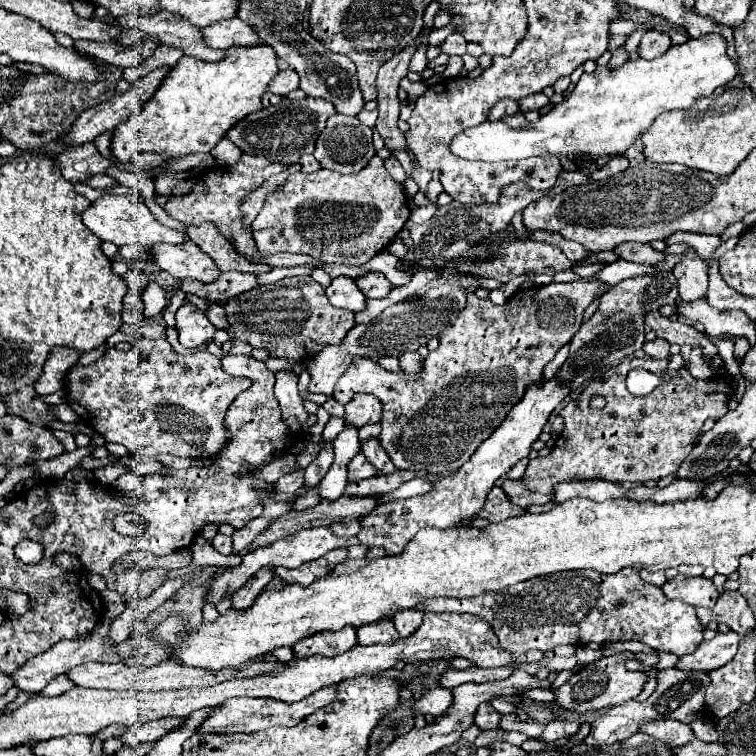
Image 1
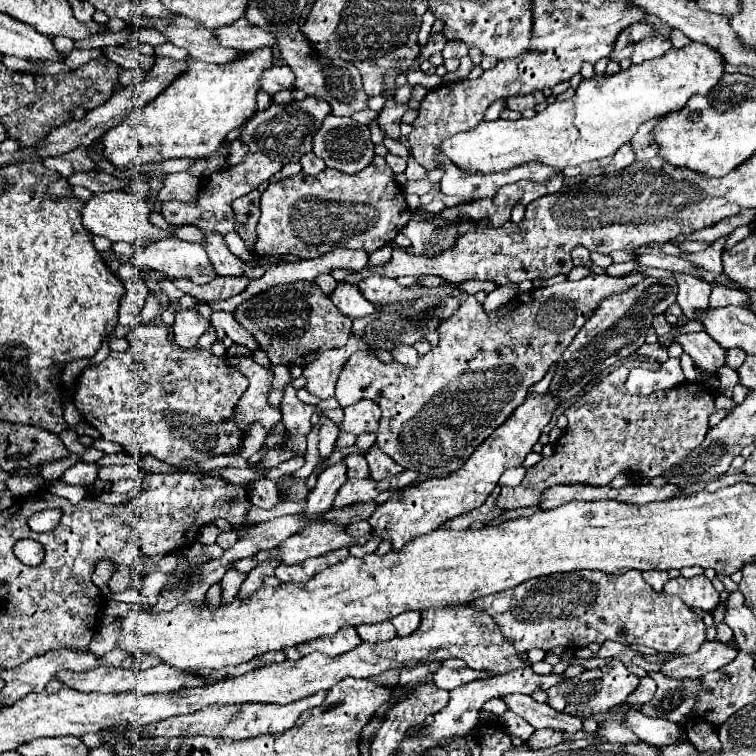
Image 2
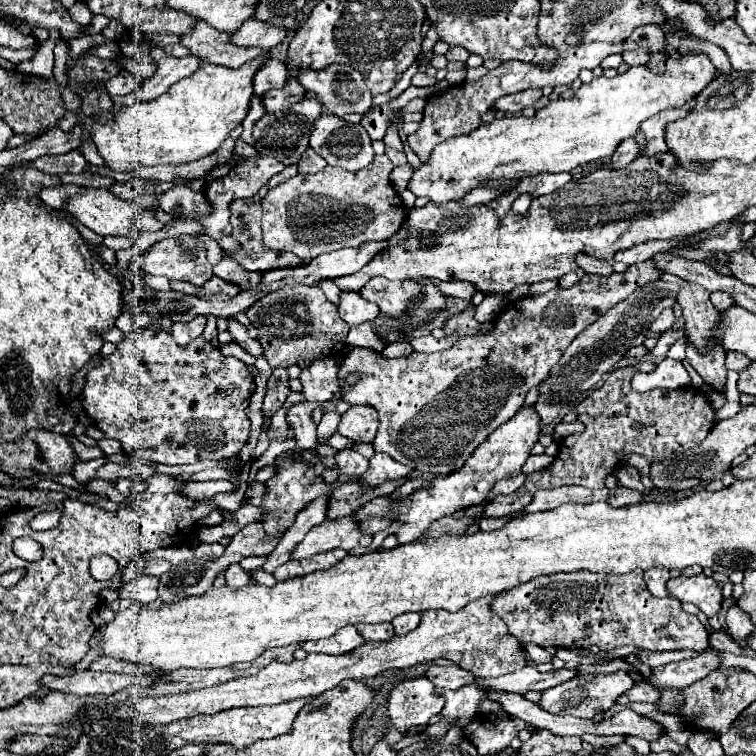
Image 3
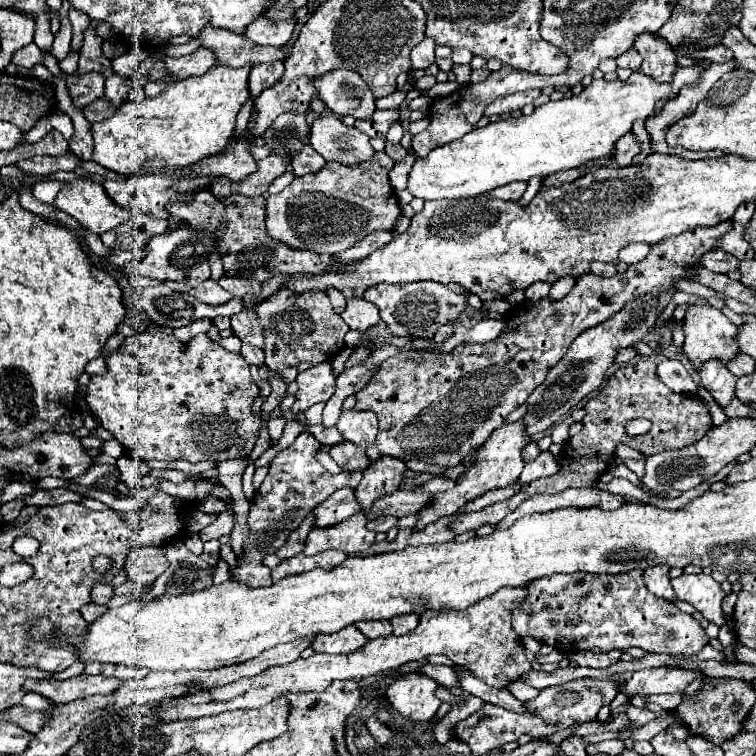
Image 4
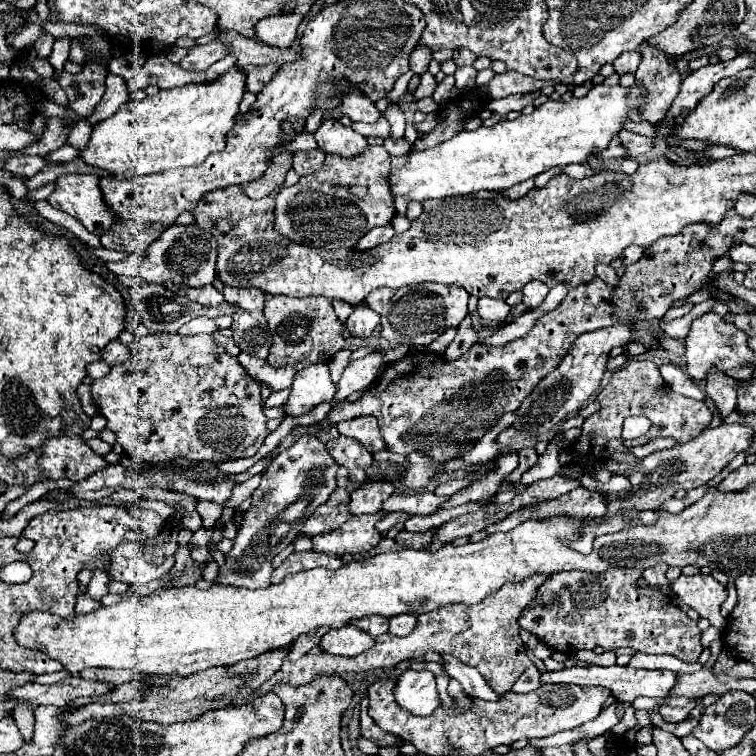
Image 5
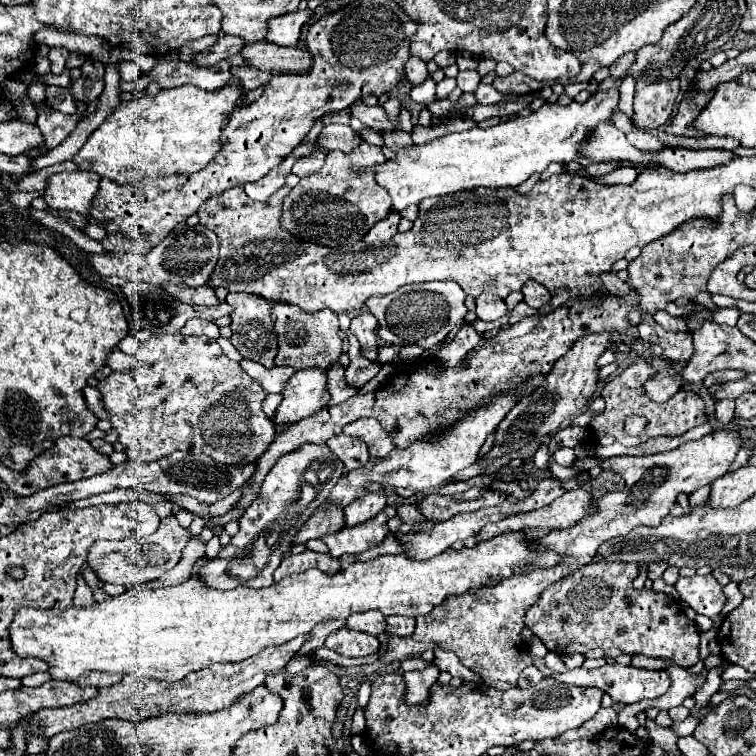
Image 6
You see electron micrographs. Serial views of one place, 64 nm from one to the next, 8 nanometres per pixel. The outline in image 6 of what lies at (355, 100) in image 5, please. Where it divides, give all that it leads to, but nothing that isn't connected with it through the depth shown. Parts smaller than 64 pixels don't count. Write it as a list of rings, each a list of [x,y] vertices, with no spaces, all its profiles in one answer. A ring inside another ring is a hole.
[[[356,102],[352,104],[350,108],[352,116],[358,118],[362,124],[378,130],[378,132],[390,132],[390,130],[396,130],[394,122],[388,120],[388,114],[384,108],[372,108],[372,106],[366,106],[362,102]]]

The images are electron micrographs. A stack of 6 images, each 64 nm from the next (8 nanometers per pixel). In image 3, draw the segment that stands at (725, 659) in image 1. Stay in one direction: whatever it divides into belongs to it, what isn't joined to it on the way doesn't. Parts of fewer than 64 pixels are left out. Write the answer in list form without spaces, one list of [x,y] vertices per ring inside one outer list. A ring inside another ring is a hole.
[[[706,648],[696,658],[682,660],[682,662],[670,662],[666,666],[652,668],[650,676],[640,676],[638,680],[650,682],[658,690],[666,690],[666,688],[680,690],[702,680],[704,676],[708,676],[708,672],[716,670],[718,666],[720,666],[718,652],[714,648]]]

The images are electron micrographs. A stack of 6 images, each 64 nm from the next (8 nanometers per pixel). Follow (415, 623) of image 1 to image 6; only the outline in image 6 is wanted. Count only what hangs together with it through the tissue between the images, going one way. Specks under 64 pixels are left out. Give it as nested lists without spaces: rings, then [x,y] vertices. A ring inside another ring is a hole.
[[[388,616],[386,618],[386,634],[406,638],[414,632],[414,618],[408,616]]]

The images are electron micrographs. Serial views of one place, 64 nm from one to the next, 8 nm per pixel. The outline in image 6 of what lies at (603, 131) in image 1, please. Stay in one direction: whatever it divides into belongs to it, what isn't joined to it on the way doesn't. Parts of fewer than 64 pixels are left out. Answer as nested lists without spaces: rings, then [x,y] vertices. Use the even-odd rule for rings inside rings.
[[[604,90],[604,92],[596,92],[590,96],[588,102],[578,104],[572,102],[568,106],[560,106],[560,104],[544,104],[538,112],[530,114],[530,116],[522,116],[522,118],[514,118],[508,122],[500,122],[498,126],[492,128],[472,128],[466,132],[456,132],[456,134],[446,134],[442,138],[436,138],[428,144],[412,144],[408,148],[400,148],[394,158],[376,164],[372,168],[374,172],[374,180],[378,186],[386,188],[388,194],[392,196],[392,206],[396,210],[406,208],[408,204],[418,204],[420,200],[428,198],[428,196],[444,196],[444,194],[454,194],[454,192],[462,192],[462,190],[472,190],[472,188],[516,188],[520,186],[526,178],[530,178],[532,174],[540,174],[550,162],[560,162],[560,164],[568,164],[572,160],[578,158],[578,146],[584,144],[584,140],[588,140],[588,132],[600,122],[600,120],[608,120],[610,112],[614,112],[618,108],[618,100],[620,94],[618,90]]]

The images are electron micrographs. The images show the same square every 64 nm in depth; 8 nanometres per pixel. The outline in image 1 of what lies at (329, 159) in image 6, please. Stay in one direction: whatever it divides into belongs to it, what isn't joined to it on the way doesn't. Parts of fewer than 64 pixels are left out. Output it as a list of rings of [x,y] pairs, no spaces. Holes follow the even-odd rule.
[[[374,156],[368,166],[356,174],[340,174],[332,170],[318,170],[312,174],[294,172],[286,178],[284,186],[278,188],[272,196],[266,198],[260,216],[252,222],[252,234],[258,250],[264,256],[278,252],[306,254],[324,264],[364,264],[374,254],[384,250],[404,228],[410,218],[408,198],[404,194],[404,186],[398,184],[384,172],[384,160]]]

